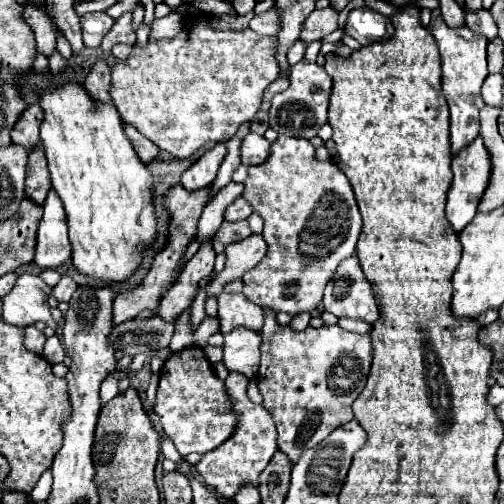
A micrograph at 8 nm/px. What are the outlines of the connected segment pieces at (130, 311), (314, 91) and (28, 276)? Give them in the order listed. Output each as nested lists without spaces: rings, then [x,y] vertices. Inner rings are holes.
[[[172,185],[168,189],[168,193],[164,195],[164,207],[168,209],[170,213],[170,225],[168,225],[168,241],[166,245],[154,255],[152,263],[150,263],[150,269],[144,277],[144,281],[130,289],[130,291],[120,291],[114,299],[114,323],[124,323],[128,319],[136,319],[140,315],[146,315],[146,313],[152,313],[154,307],[158,305],[158,299],[170,291],[170,287],[174,285],[174,281],[178,279],[182,267],[184,267],[184,253],[188,249],[188,245],[192,243],[192,239],[196,237],[196,231],[198,231],[198,219],[200,219],[200,213],[206,205],[206,201],[210,199],[210,193],[212,193],[212,187],[204,187],[204,191],[184,191],[184,187],[178,185]]]
[[[300,61],[290,71],[290,87],[282,93],[278,93],[272,99],[270,107],[270,127],[278,135],[288,137],[300,137],[300,139],[312,139],[316,137],[318,129],[326,123],[326,111],[328,111],[328,99],[330,99],[332,79],[324,71],[324,67],[318,67],[316,63]]]
[[[24,273],[16,279],[12,291],[2,299],[2,317],[16,327],[28,327],[36,321],[44,321],[54,327],[48,307],[50,287],[32,273]]]

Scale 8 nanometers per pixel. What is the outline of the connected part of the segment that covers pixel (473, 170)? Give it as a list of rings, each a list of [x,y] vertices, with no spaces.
[[[474,139],[472,145],[468,145],[466,149],[462,149],[458,153],[458,157],[452,161],[452,171],[454,171],[454,179],[452,179],[452,185],[450,185],[450,191],[448,191],[448,205],[446,205],[446,217],[452,225],[452,229],[456,233],[462,231],[462,227],[476,215],[476,207],[478,207],[478,201],[488,185],[488,175],[490,175],[490,157],[488,157],[488,151],[484,149],[484,143],[482,139]]]

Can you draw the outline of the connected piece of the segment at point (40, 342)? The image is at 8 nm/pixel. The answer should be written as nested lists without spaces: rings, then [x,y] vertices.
[[[28,327],[26,329],[26,337],[24,337],[24,345],[28,351],[42,355],[44,351],[44,343],[46,343],[46,335],[42,331],[38,331],[36,327]]]

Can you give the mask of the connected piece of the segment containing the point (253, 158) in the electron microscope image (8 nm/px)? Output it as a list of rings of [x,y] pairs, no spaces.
[[[248,133],[244,139],[242,139],[242,145],[240,145],[240,155],[242,155],[242,165],[258,165],[262,163],[266,157],[268,157],[268,151],[270,149],[270,143],[258,135],[258,133]]]

